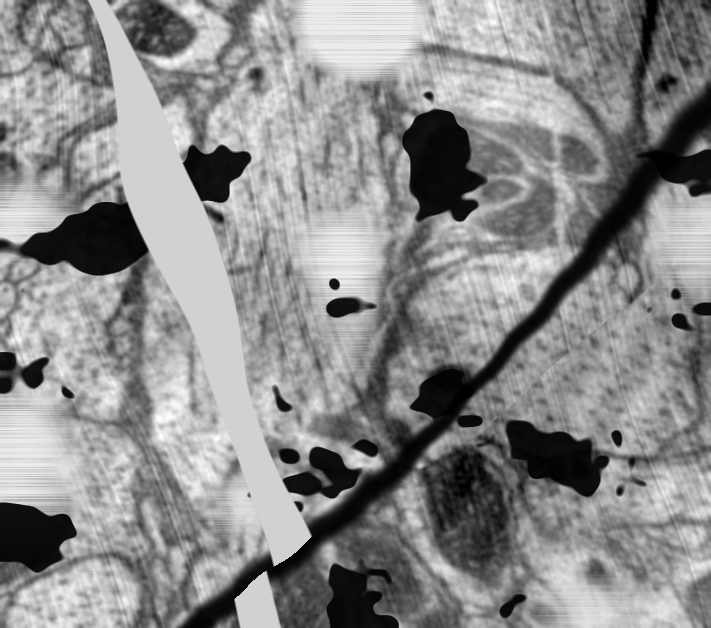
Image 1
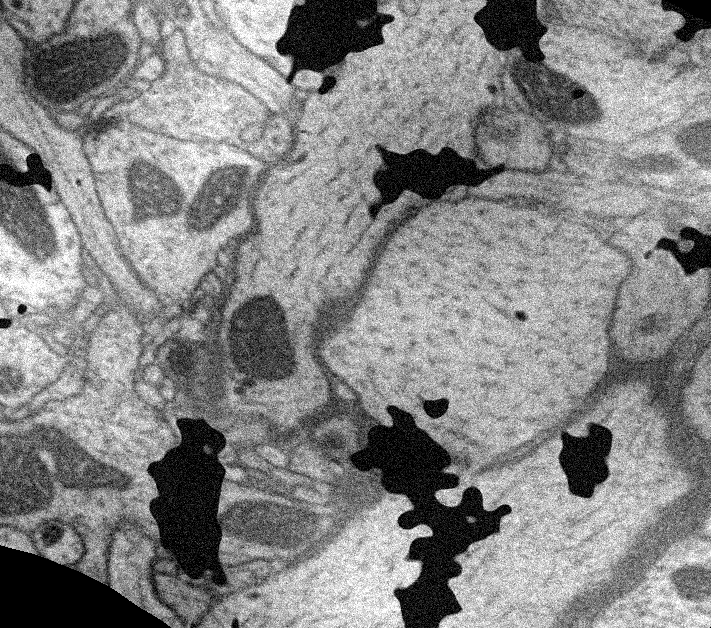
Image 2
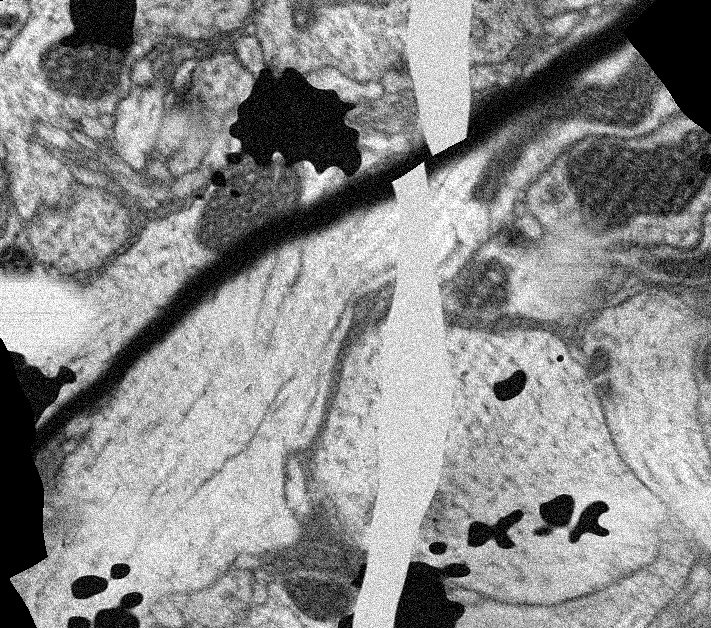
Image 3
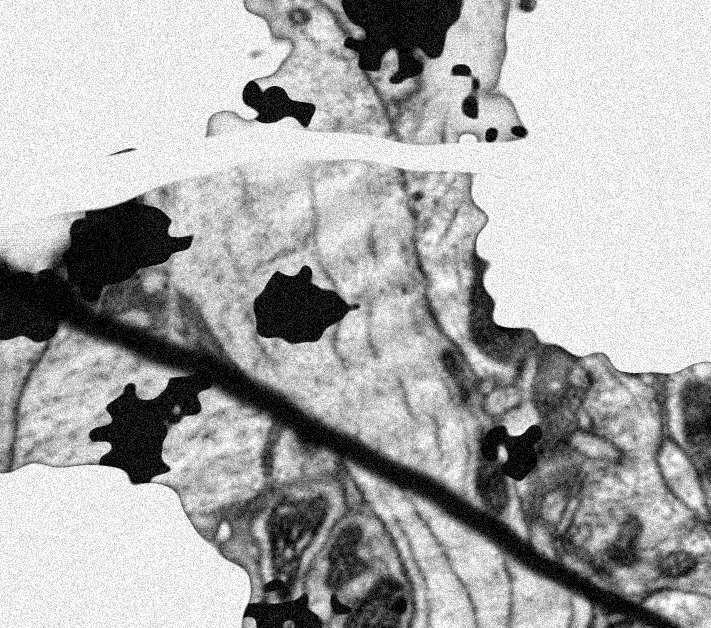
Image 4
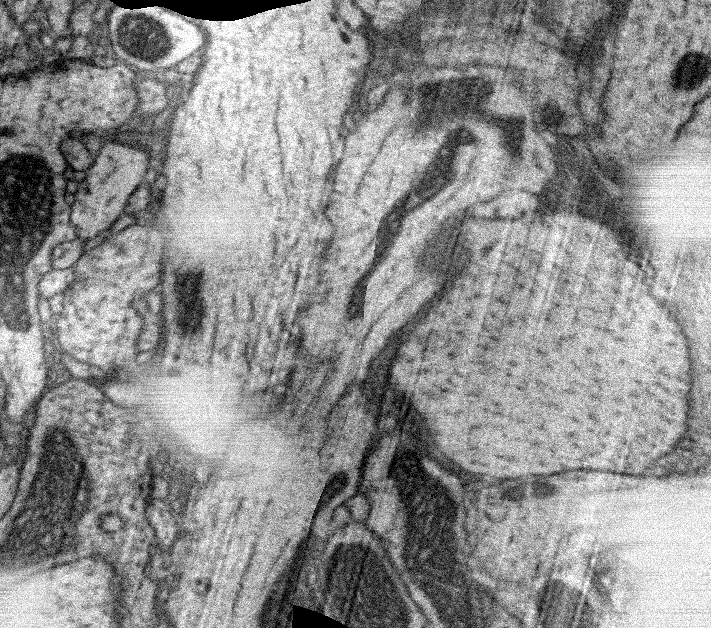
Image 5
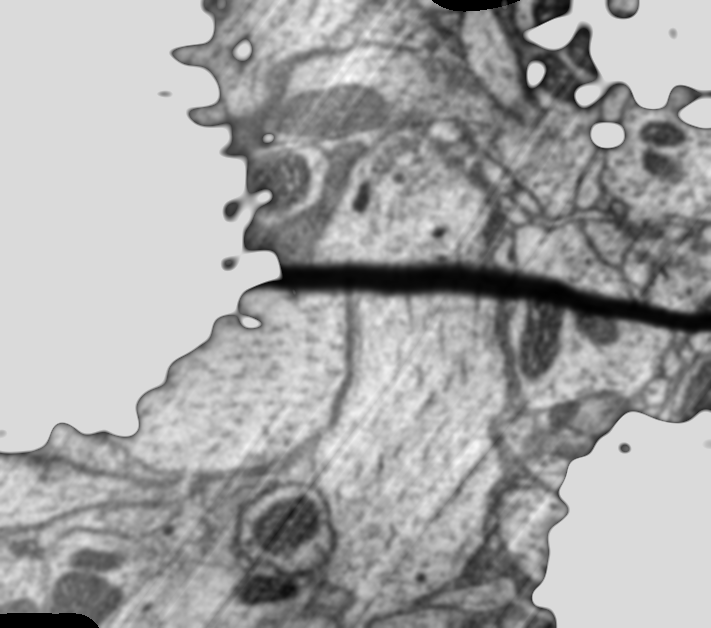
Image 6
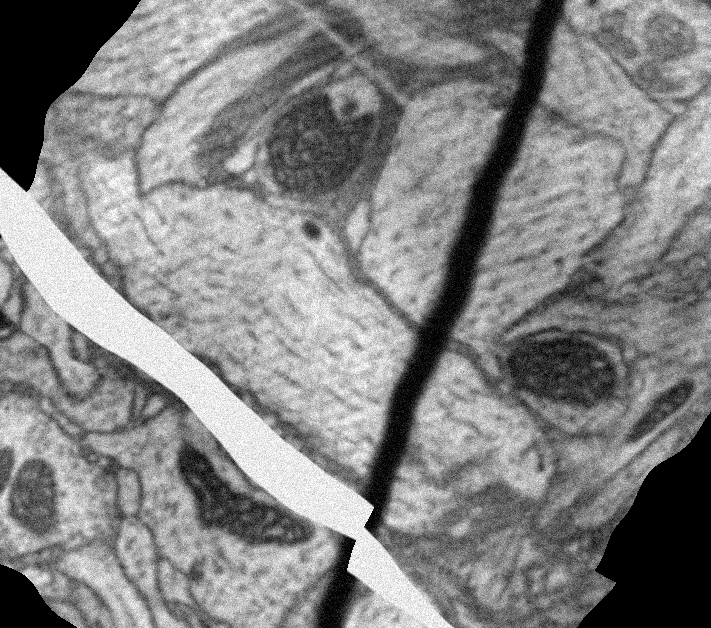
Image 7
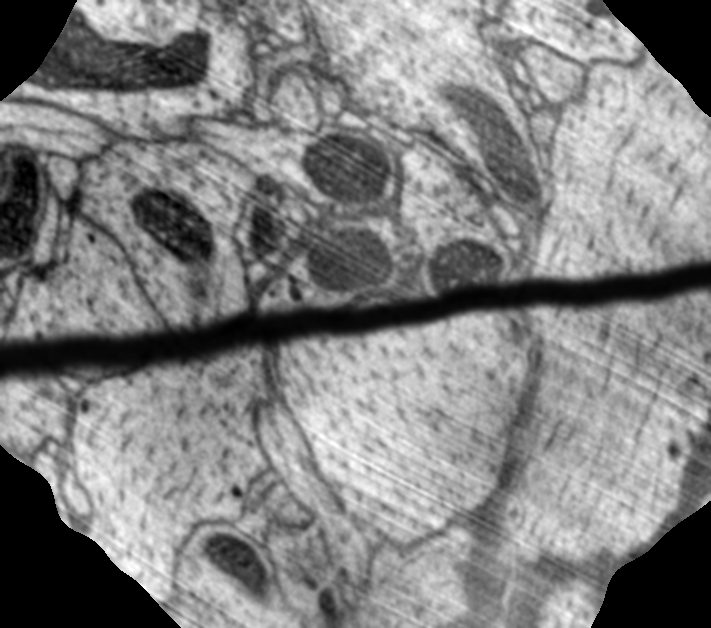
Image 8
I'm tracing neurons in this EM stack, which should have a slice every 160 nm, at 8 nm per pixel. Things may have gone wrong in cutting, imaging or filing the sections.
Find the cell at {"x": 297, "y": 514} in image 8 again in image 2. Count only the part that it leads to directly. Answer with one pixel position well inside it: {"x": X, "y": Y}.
{"x": 505, "y": 139}

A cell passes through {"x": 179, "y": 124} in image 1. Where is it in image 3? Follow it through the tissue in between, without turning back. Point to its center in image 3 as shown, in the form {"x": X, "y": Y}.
{"x": 137, "y": 120}

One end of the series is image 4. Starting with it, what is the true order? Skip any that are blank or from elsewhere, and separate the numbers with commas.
4, 3, 5, 1, 7, 6, 2, 8

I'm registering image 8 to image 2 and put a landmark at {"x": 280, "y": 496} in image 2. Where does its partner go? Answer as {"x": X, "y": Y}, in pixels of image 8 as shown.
{"x": 493, "y": 200}

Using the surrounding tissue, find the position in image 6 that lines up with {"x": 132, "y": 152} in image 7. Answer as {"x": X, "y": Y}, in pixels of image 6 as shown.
{"x": 384, "y": 50}

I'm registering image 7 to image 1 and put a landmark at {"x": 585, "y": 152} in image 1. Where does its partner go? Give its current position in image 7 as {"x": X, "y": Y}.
{"x": 352, "y": 20}

